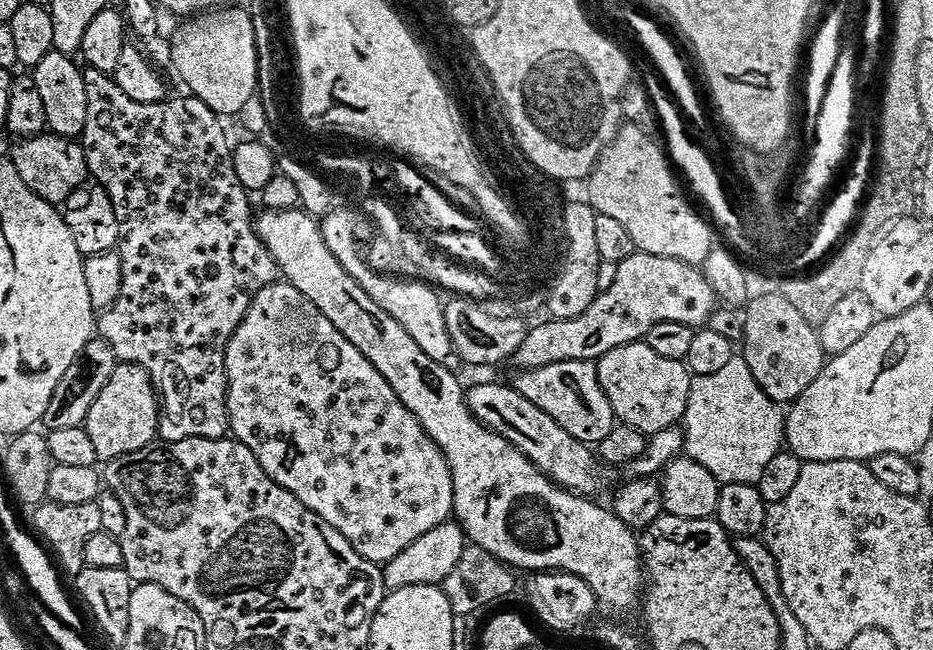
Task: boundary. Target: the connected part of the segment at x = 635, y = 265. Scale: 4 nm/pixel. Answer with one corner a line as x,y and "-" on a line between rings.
637,250
632,257
626,258
621,264
615,265
616,277
612,285
607,285
606,290
601,291
595,302
586,310
586,314
578,314
578,318
569,320
549,319
548,324
540,324
529,327
522,346
518,346
514,357
517,369
527,370
550,366
554,362
578,362
579,360
600,361
603,356
610,354
618,346
626,346
643,341
662,322
682,322
686,326
699,329
707,325
713,319
718,308
716,291
710,286
710,282
704,277
699,267
678,262
674,258
658,258
654,254
646,254

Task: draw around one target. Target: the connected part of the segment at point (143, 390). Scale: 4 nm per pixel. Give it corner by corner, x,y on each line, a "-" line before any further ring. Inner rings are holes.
117,363
110,382
106,382
106,390
102,390
98,402
90,406
86,421
87,440
94,442
100,462
122,458
122,454
134,454
157,443
161,415
162,401
148,371
137,364

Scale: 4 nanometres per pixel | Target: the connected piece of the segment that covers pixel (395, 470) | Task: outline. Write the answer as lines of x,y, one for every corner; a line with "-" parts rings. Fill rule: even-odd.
277,282
266,286
254,298
242,326
230,338
230,346
226,350
226,370
228,371
228,423
230,432
235,439
246,445
258,458
262,470
270,479
280,484
289,492
294,494
309,508
315,516
320,516
330,526
334,526
342,533
362,558
378,565
389,564
406,546
414,546
422,534
430,534
438,526
449,523
454,516
454,478
452,470
448,465
448,459
444,452
436,445
434,438
426,434
426,430
418,422
418,418
410,410
406,410
404,403
394,394
390,382
382,378
382,374
355,348
344,335
341,334
293,284

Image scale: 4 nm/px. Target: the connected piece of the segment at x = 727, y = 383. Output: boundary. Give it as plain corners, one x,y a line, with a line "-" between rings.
743,358
733,359
716,374
693,379
682,427
687,459
706,466
721,485
759,485
766,466
786,444
785,409
763,392

